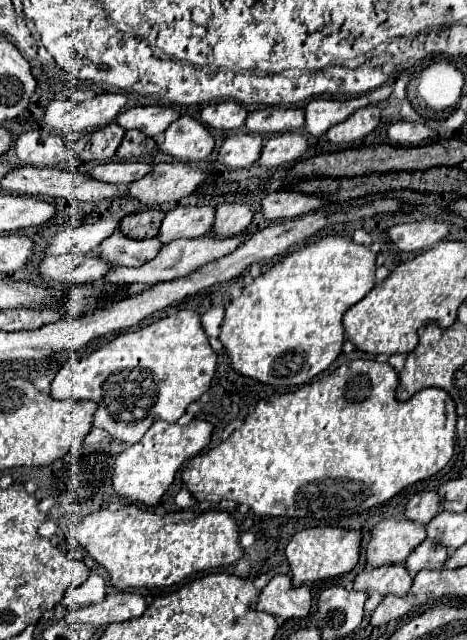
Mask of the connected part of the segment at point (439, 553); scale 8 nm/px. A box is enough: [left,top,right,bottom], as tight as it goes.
[406,539,448,577]

